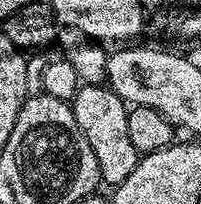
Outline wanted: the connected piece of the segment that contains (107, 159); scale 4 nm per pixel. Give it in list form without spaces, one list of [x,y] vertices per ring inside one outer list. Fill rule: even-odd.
[[[106,84],[100,86],[80,85],[73,101],[70,103],[73,116],[77,120],[77,128],[89,140],[89,148],[93,148],[93,156],[97,156],[97,168],[100,179],[108,182],[111,188],[120,186],[127,177],[137,168],[141,157],[137,148],[133,148],[129,137],[129,109],[127,103],[112,92],[111,87]]]

